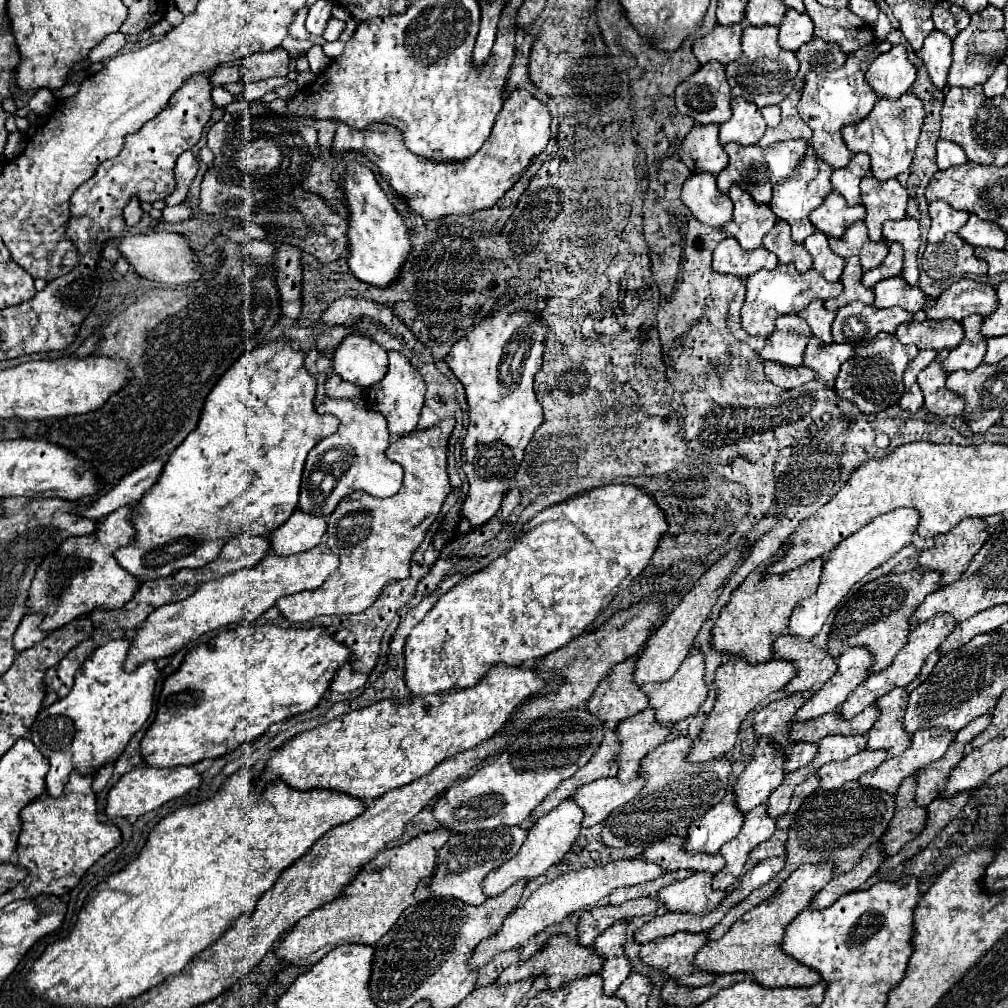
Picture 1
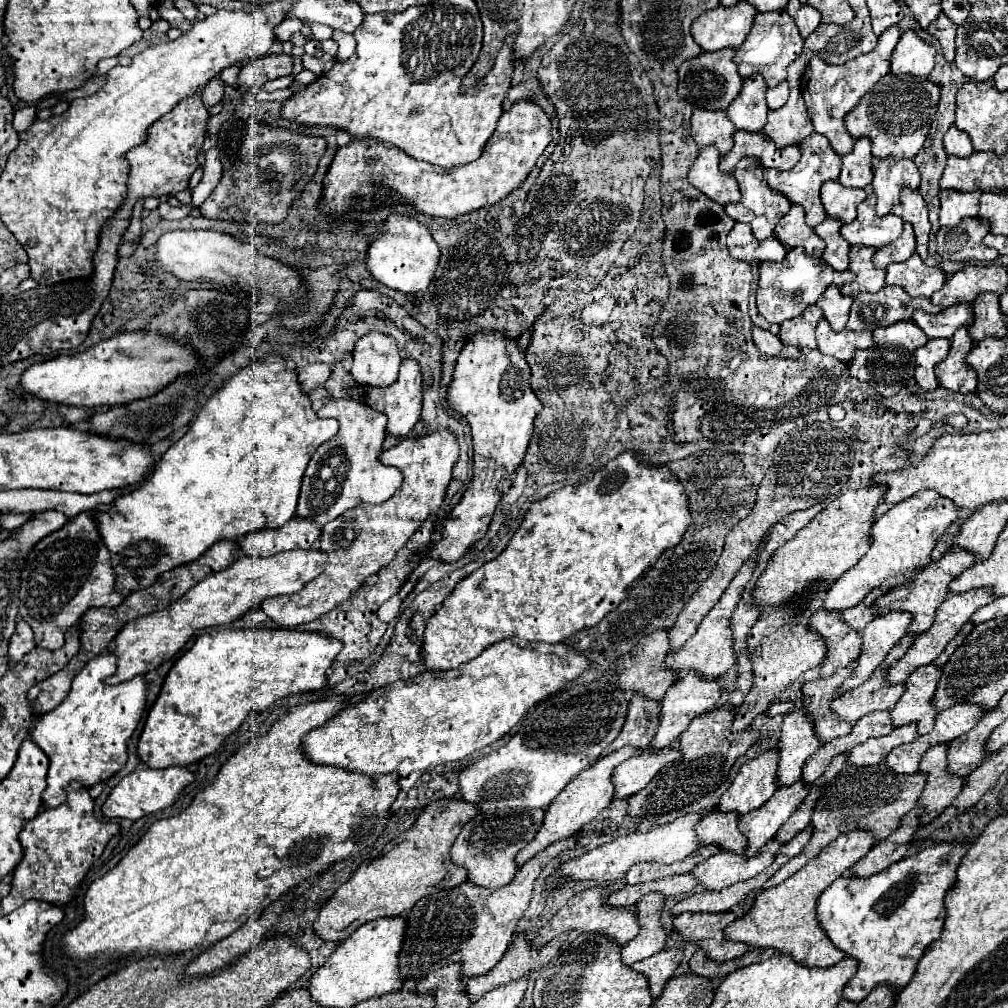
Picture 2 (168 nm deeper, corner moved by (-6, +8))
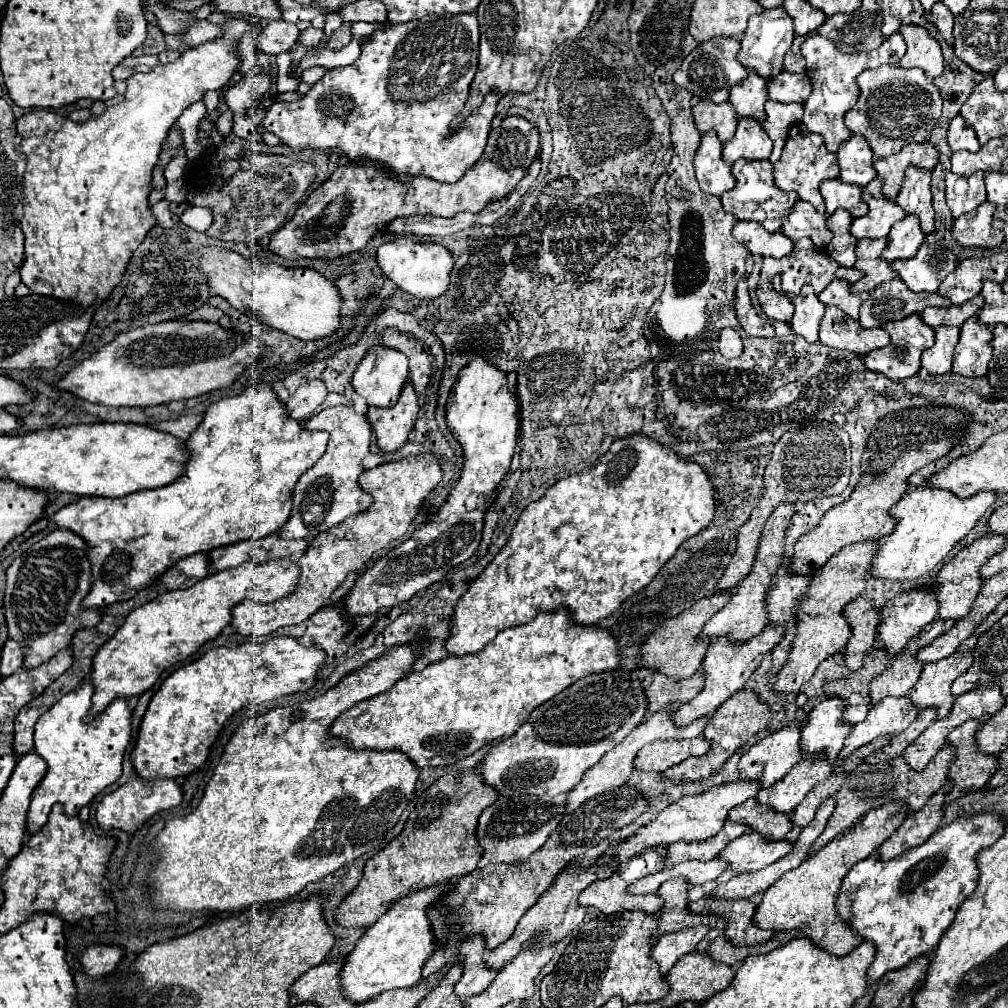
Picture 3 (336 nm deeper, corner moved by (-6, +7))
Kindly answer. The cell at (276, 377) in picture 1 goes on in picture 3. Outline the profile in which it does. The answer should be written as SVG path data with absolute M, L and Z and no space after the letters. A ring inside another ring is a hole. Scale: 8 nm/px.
M252 385L240 395L208 405L202 423L184 443L190 459L184 465L184 473L174 483L116 499L80 497L78 501L58 509L52 515L52 521L62 529L82 535L90 547L94 587L82 601L82 607L104 609L110 603L126 601L138 591L152 587L160 575L180 559L196 553L208 553L216 547L244 539L260 539L278 533L292 511L290 495L294 491L294 483L326 451L328 435L330 433L326 431L306 431L300 421L292 419L272 385Z

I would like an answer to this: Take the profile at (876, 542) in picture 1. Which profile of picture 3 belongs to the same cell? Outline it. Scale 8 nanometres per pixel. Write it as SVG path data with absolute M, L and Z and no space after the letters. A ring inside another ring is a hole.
M918 487L906 493L890 509L890 517L896 521L896 527L874 555L868 571L870 577L880 581L914 581L932 573L932 569L944 561L950 549L974 527L994 501L996 493L990 491L980 491L968 499L958 499L950 491L930 487Z

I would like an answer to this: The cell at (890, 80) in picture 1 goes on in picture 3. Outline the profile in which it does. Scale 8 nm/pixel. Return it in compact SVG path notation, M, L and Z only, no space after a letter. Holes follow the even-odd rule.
M904 25L900 27L900 33L908 47L906 55L900 59L900 67L920 67L926 77L938 77L944 69L940 43L924 27L918 25Z

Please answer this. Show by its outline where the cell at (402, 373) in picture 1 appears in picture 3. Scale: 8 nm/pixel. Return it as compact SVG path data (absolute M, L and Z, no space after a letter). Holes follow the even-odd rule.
M406 381L406 387L394 407L368 407L366 415L372 423L380 449L396 451L402 443L406 443L408 433L414 427L414 419L418 417L418 395L414 385Z

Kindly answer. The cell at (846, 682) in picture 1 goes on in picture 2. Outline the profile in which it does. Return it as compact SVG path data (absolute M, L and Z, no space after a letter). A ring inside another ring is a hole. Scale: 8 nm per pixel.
M892 610L868 622L868 626L862 630L862 638L864 638L862 654L858 658L854 674L846 680L846 686L842 686L842 692L854 686L860 686L872 676L872 672L884 662L888 652L908 632L908 626L912 620L914 620L914 614Z

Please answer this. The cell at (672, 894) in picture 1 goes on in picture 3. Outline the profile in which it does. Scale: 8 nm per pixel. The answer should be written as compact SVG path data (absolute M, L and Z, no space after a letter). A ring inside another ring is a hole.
M744 833L726 845L718 859L722 859L726 863L726 869L734 873L752 873L772 865L790 851L792 845L788 841L768 843L758 833Z

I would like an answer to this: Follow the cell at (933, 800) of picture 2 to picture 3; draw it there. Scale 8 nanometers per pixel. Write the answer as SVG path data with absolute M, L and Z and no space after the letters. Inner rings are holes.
M966 721L964 725L956 727L946 739L946 743L956 749L956 759L950 765L950 775L948 775L948 781L952 783L952 789L946 799L948 803L960 799L970 791L982 789L996 771L996 757L982 755L976 751L974 743L976 727L978 721Z

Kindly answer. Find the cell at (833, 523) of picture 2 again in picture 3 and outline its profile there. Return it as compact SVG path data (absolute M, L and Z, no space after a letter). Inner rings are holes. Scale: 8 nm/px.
M934 405L896 411L880 419L872 429L866 453L862 457L862 481L844 503L828 509L820 523L794 543L794 555L788 565L788 573L810 575L816 569L824 567L824 563L832 555L836 555L842 547L850 543L880 543L880 539L890 535L890 531L894 529L894 521L888 515L888 511L904 495L908 487L908 477L926 463L946 455L952 449L952 445L962 437L964 421L964 413Z

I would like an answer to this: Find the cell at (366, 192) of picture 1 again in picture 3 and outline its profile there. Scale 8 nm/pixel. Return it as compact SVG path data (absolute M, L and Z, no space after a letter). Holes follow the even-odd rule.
M400 237L394 241L382 243L378 247L376 261L386 279L394 281L402 291L418 299L436 299L444 295L448 289L448 283L450 283L448 277L454 265L454 259L450 257L450 251L446 247L430 241L416 241L410 237Z

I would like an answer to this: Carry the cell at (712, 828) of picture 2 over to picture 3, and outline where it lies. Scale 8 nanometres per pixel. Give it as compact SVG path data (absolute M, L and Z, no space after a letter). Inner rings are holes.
M748 799L746 803L740 803L738 807L730 809L728 821L732 823L746 823L750 831L758 831L768 841L784 839L786 833L792 829L790 817L772 811L770 807L760 805L756 799Z

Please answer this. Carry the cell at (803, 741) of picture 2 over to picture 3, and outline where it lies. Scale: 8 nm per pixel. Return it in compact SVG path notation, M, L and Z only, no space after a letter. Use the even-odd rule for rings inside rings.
M826 699L818 703L808 717L800 725L800 751L802 759L810 759L810 755L826 755L830 763L840 753L846 735L852 731L850 725L842 721L842 711L846 701L842 699Z

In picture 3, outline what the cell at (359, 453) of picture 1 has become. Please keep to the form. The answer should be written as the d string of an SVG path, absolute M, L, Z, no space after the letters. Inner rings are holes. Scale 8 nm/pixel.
M338 405L312 415L310 419L304 421L304 427L328 431L330 441L326 453L298 479L294 487L292 515L288 523L278 531L278 535L284 539L300 539L300 537L312 539L320 531L326 531L342 523L346 517L366 511L366 507L370 507L372 503L370 493L358 487L358 477L364 473L362 459L368 453L372 439L372 425L366 419L366 415L356 413L354 407Z

